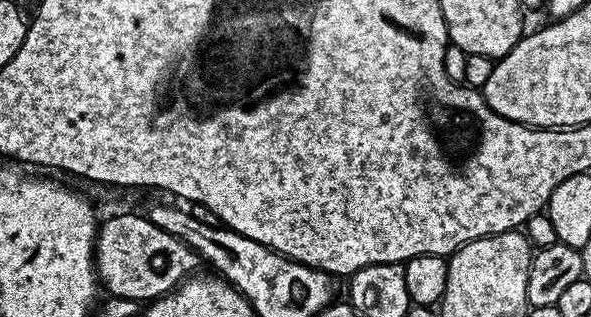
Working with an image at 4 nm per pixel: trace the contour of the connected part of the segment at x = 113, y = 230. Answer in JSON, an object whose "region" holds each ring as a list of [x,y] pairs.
{"region":[[[114,215],[111,219],[102,219],[98,228],[98,237],[94,241],[94,270],[103,288],[116,297],[128,297],[139,301],[153,301],[169,291],[173,291],[187,277],[193,276],[200,266],[200,258],[184,241],[171,233],[158,228],[147,218],[140,215]]]}

